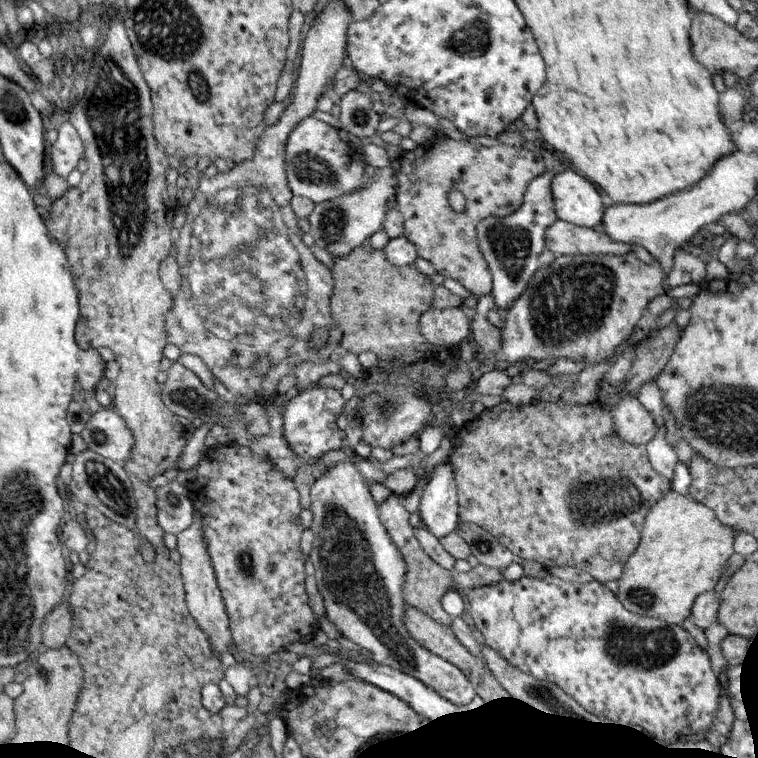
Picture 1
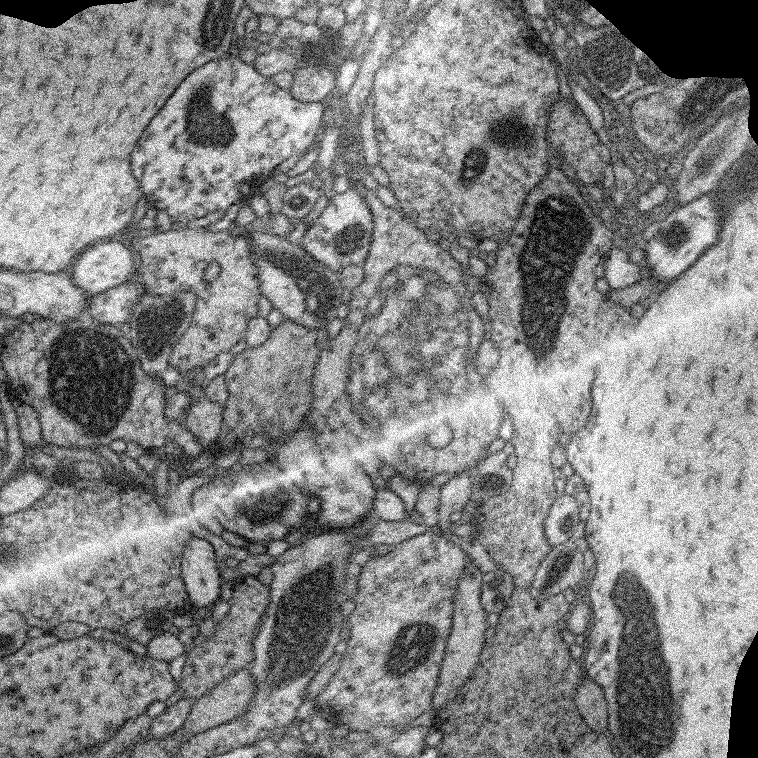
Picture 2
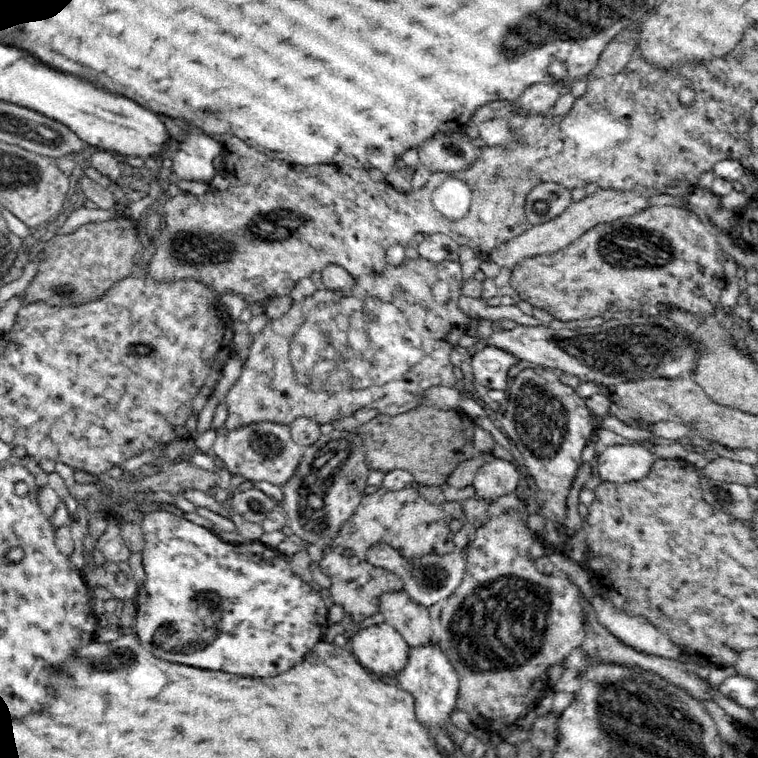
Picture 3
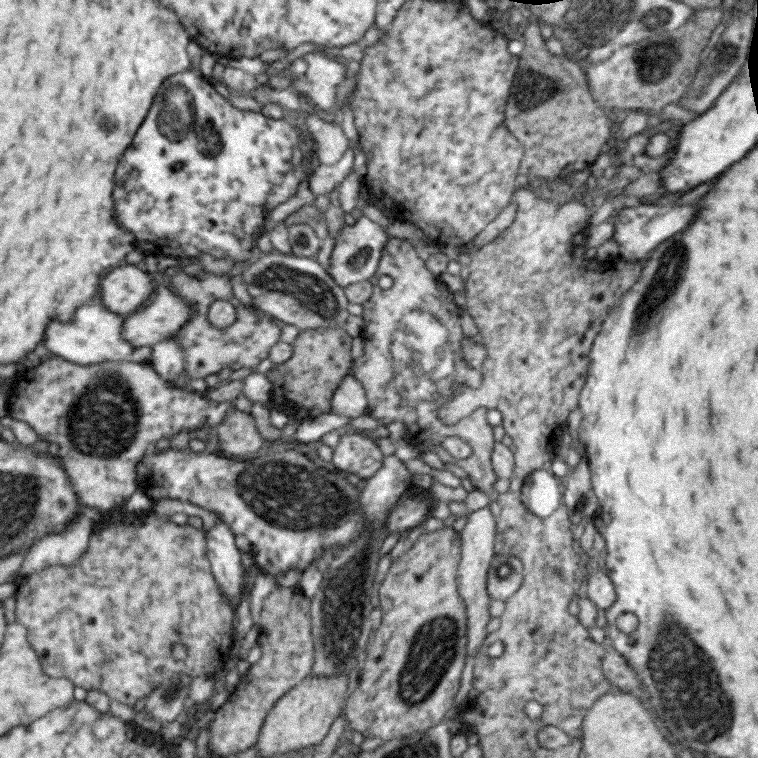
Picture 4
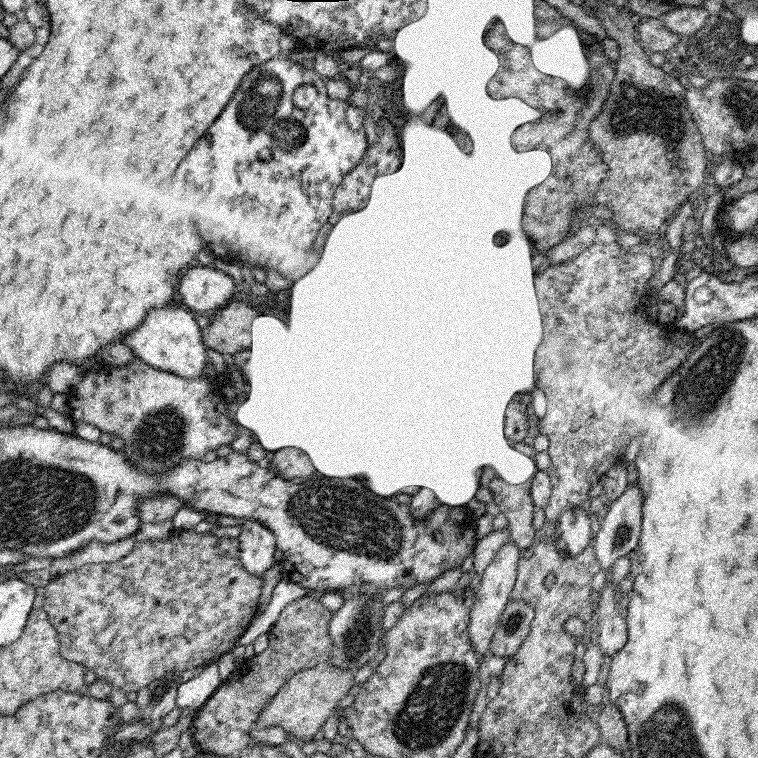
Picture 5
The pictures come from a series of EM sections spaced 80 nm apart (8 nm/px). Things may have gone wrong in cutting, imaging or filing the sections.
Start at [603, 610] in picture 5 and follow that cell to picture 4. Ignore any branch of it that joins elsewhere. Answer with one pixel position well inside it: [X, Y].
[600, 591]

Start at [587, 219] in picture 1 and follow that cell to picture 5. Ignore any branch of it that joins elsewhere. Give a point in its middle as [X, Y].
[204, 289]

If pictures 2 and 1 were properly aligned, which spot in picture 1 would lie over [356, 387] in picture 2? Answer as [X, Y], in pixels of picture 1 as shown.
[291, 299]

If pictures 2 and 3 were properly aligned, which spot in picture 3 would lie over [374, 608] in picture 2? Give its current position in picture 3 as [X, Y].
[602, 298]

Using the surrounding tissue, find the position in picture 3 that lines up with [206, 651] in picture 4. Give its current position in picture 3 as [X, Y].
[688, 478]

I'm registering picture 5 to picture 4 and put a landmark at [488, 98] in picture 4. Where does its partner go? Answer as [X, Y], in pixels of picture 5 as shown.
[579, 105]

